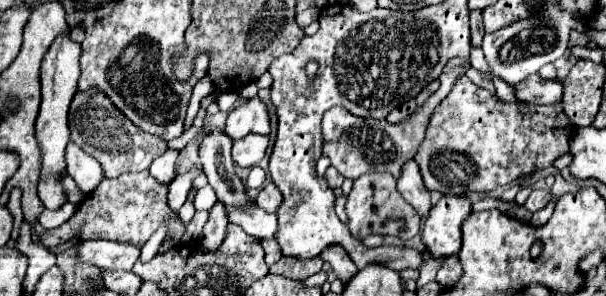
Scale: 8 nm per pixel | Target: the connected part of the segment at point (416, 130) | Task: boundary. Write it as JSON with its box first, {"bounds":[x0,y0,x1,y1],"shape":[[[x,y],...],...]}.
{"bounds":[322,68,466,180],"shape":[[[452,68],[440,76],[440,88],[406,120],[398,124],[388,124],[386,120],[374,120],[374,118],[358,118],[352,116],[346,108],[336,106],[330,108],[322,118],[322,156],[330,158],[332,166],[350,180],[360,178],[366,172],[390,172],[396,180],[400,178],[402,166],[414,158],[420,142],[424,140],[424,130],[428,126],[428,118],[434,112],[434,108],[446,98],[450,88],[454,86],[454,80],[464,76],[466,68]]]}

